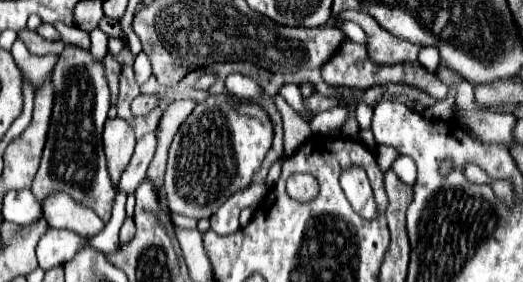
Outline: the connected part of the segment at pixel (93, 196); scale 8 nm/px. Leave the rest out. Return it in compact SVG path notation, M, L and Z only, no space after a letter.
M65 47L53 67L51 83L55 91L55 103L41 167L37 171L39 201L43 201L51 191L65 191L73 199L87 203L87 207L91 207L107 223L111 219L117 191L107 169L101 141L103 125L111 105L103 59L97 61L89 51L79 47Z

